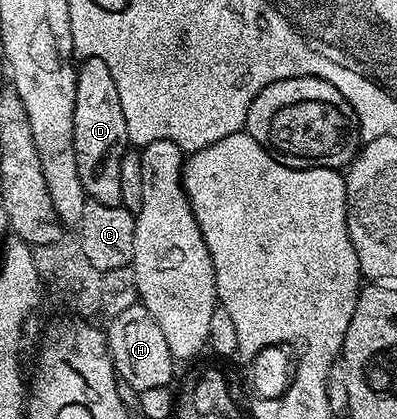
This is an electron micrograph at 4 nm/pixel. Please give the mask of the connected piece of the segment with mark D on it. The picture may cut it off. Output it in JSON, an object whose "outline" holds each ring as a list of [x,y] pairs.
{"outline":[[[86,57],[83,62],[76,69],[78,78],[72,115],[76,171],[80,171],[80,183],[89,200],[120,205],[120,167],[124,163],[124,155],[131,148],[124,111],[120,108],[120,95],[104,59]]]}

